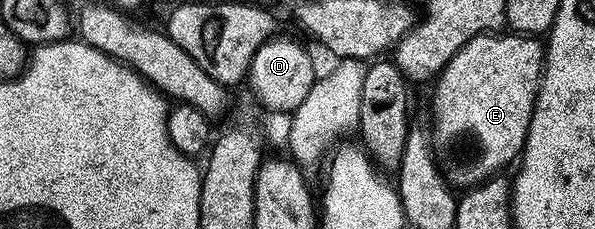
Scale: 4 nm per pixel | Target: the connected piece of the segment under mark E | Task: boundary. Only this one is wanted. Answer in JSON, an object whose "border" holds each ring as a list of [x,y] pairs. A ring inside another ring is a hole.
{"border":[[[486,33],[477,35],[467,41],[451,57],[449,64],[436,76],[437,88],[433,91],[433,119],[431,118],[431,150],[437,160],[437,165],[445,176],[446,183],[454,189],[472,189],[494,178],[509,162],[516,160],[525,150],[525,138],[531,125],[531,113],[537,100],[537,90],[541,87],[541,71],[545,67],[545,43],[540,38],[516,33]]]}

